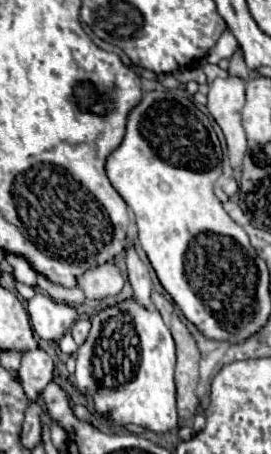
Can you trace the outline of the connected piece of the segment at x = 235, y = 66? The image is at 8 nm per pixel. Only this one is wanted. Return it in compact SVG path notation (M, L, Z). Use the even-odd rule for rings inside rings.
M238 47L238 49L234 51L234 55L230 57L230 69L228 69L228 73L234 73L234 75L238 75L238 77L250 79L250 69L248 69L246 63L244 63L244 55L242 55L240 47Z

